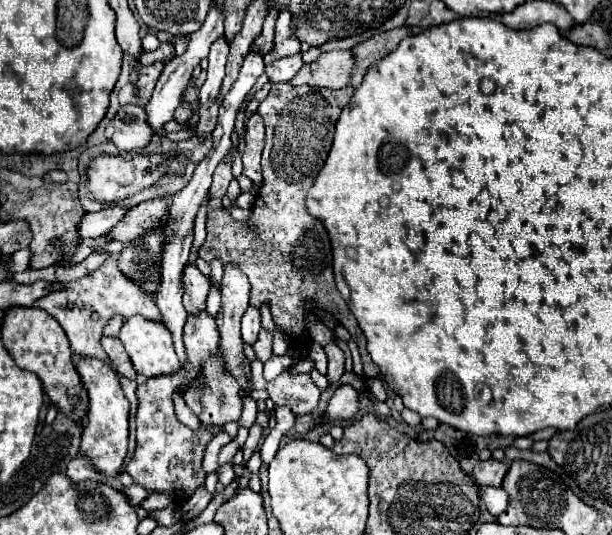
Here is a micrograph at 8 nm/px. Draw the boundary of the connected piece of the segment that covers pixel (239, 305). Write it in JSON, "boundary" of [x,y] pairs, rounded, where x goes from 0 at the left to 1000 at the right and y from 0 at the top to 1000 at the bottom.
{"boundary":[[[382,492],[366,495],[363,518],[363,570],[353,589],[353,607],[359,619],[359,660],[373,675],[373,690],[386,712],[392,712],[392,738],[402,731],[402,708],[395,693],[395,630],[392,630],[392,596],[405,574],[408,525],[395,503]]]}

